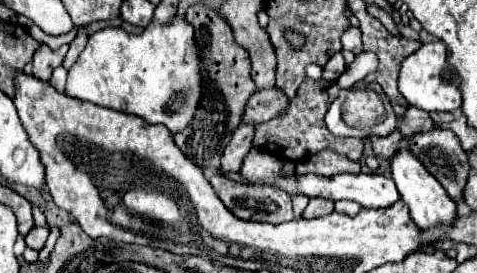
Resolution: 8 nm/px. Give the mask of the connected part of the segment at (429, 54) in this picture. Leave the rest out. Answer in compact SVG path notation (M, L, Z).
M441 40L423 44L417 52L413 52L413 56L405 58L399 72L399 92L411 106L423 108L427 112L453 112L461 106L461 92L457 84L447 82L443 78L445 62L447 62L447 48Z

